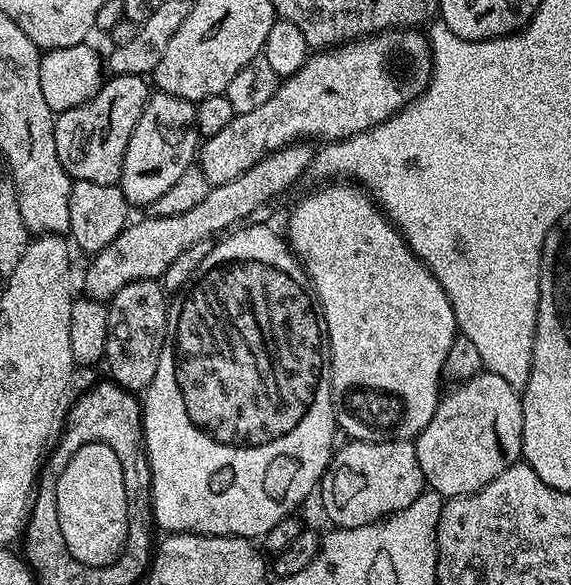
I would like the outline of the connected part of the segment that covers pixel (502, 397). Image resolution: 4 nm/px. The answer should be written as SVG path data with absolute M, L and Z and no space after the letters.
M484 370L464 384L454 385L450 391L448 396L446 393L440 399L433 418L429 418L429 426L425 426L425 430L421 430L413 440L426 487L432 492L441 493L444 498L468 496L481 490L511 464L520 463L523 455L523 402L520 389L509 386L501 374Z

